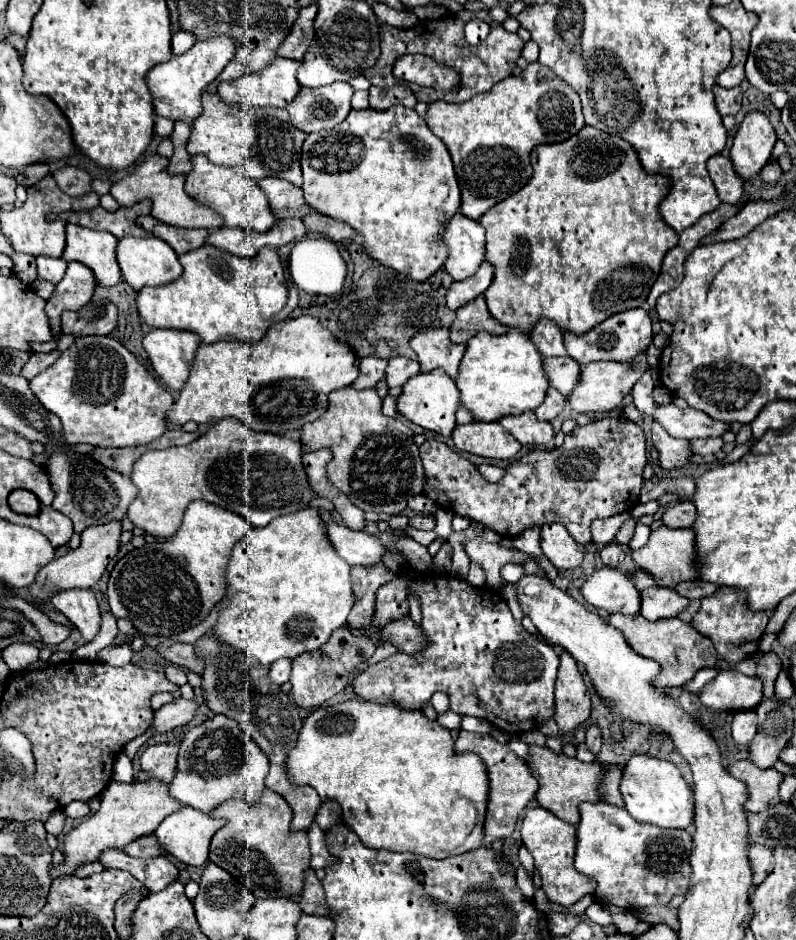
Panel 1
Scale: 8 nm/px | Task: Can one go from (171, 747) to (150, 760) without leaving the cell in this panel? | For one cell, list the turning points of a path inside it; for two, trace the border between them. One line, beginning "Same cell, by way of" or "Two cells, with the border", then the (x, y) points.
Same cell, by way of (159, 752)

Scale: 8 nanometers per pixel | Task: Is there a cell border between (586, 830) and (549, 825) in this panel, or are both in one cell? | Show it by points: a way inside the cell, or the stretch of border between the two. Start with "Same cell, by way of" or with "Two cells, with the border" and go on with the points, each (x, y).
Two cells, with the border (575, 825), (575, 867), (578, 872), (596, 881), (597, 886), (593, 894)

